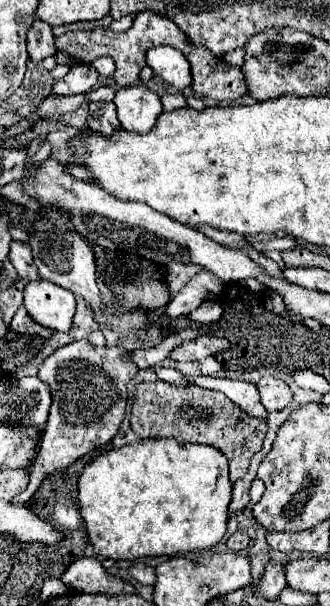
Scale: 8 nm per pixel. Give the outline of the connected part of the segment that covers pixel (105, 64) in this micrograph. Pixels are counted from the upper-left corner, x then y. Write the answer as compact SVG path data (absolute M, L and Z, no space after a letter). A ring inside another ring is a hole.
M110 56L96 58L96 60L92 62L92 66L94 66L94 68L100 72L100 76L104 76L104 78L112 78L114 72L116 72L116 64L114 64L114 60L112 60Z

